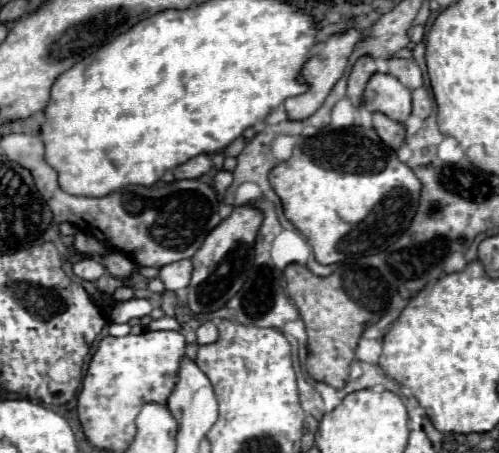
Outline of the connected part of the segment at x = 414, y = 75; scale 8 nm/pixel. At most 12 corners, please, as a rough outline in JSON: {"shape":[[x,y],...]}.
{"shape":[[391,58],[389,74],[415,90],[423,84],[415,60]]}

